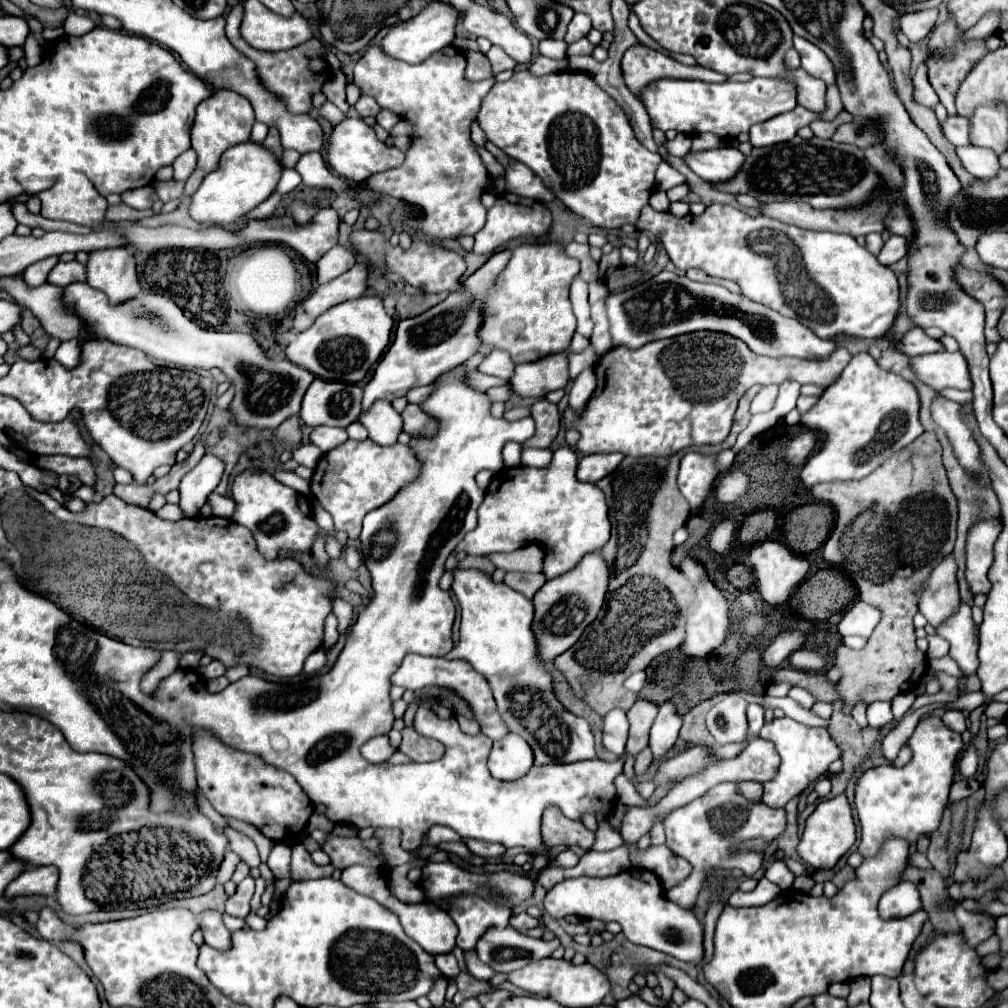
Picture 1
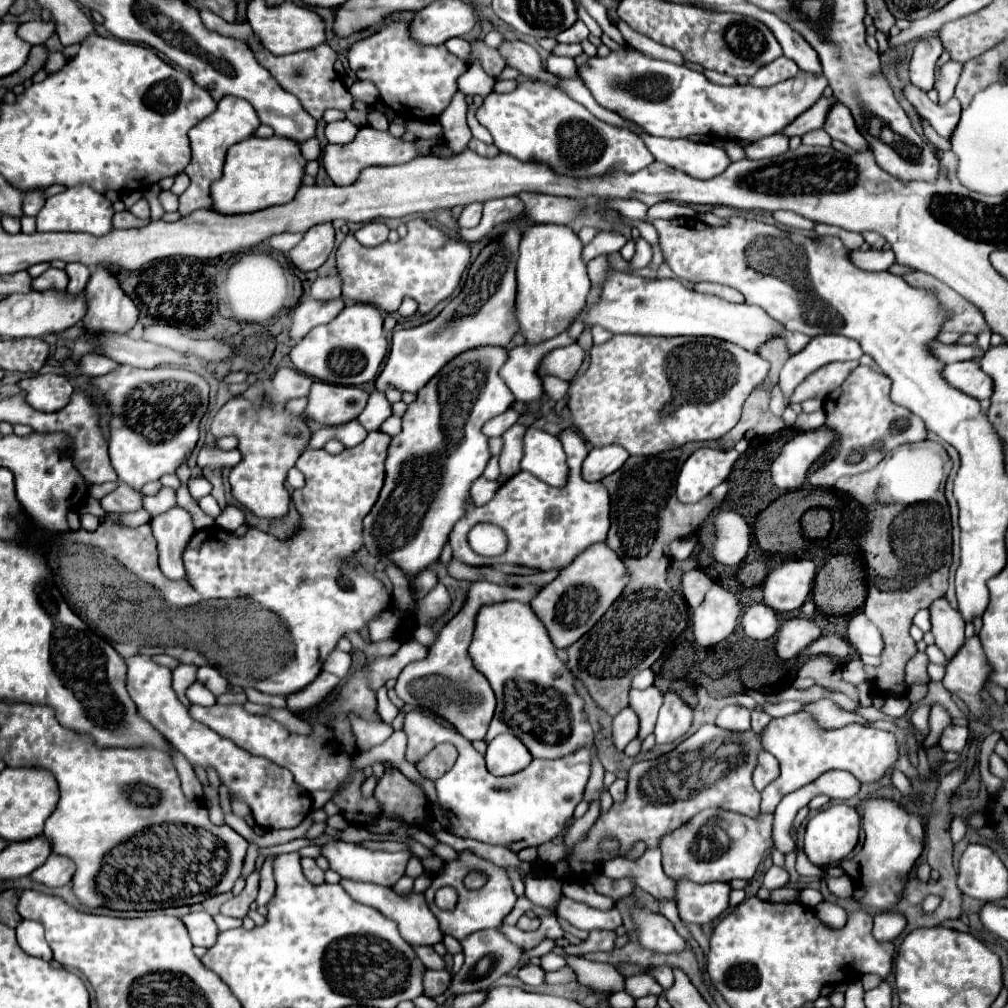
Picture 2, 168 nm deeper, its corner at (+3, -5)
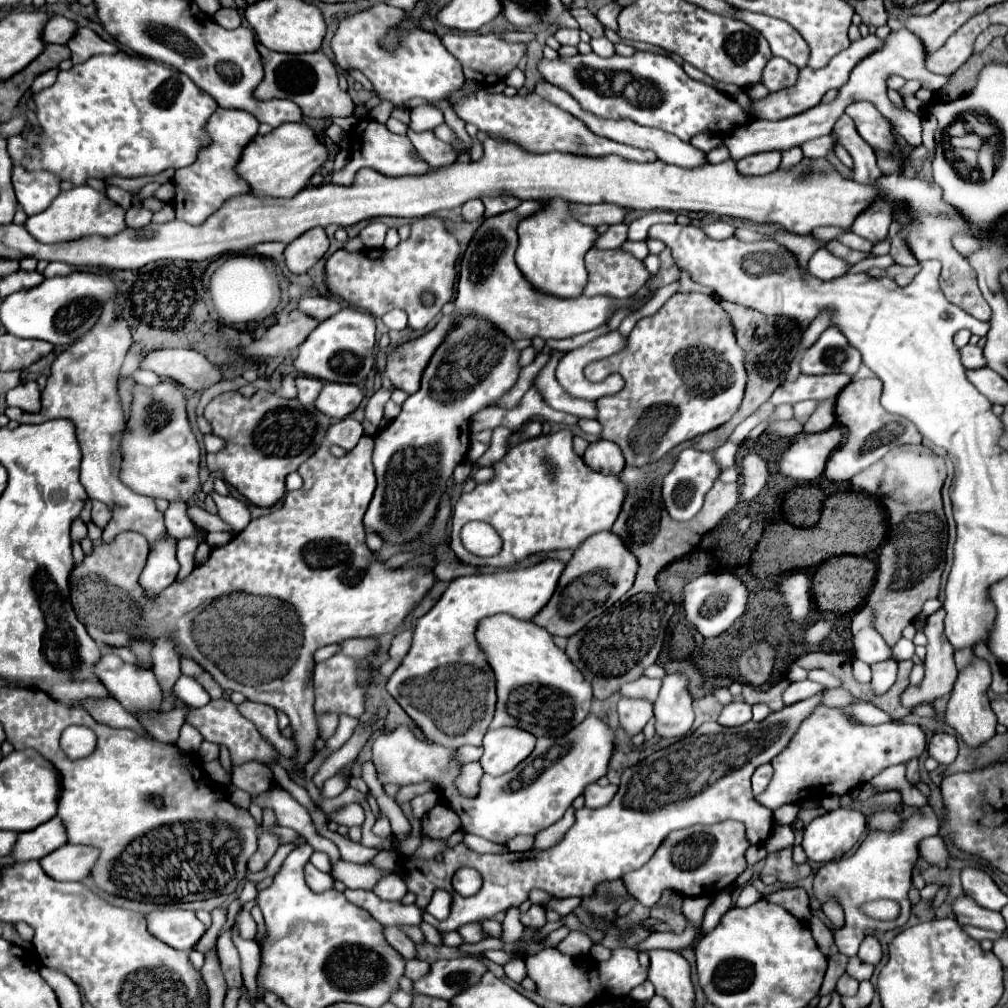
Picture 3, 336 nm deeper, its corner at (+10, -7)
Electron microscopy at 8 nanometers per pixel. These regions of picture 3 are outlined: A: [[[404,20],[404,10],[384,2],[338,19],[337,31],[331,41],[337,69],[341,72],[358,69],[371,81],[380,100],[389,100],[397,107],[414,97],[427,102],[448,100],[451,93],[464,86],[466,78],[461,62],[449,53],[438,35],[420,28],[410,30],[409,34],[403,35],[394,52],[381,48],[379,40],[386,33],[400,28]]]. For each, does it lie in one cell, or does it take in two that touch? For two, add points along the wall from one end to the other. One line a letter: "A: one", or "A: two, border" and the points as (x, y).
A: one

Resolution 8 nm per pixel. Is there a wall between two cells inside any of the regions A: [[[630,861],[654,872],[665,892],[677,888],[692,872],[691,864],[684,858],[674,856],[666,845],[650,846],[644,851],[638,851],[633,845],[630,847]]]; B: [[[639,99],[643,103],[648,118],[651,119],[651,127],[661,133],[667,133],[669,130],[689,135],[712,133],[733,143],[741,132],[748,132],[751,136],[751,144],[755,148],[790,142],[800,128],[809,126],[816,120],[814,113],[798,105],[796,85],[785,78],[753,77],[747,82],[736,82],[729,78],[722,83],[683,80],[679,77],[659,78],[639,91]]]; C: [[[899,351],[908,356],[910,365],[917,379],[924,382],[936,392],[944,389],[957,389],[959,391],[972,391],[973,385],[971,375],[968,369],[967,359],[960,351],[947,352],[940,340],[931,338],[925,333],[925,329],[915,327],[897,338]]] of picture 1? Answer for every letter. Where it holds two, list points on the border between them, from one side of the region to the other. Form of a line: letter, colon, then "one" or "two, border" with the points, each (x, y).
A: one
B: two, border (798, 105), (789, 111), (779, 113), (769, 119), (756, 123), (748, 132)
C: two, border (945, 351), (922, 353), (910, 358)

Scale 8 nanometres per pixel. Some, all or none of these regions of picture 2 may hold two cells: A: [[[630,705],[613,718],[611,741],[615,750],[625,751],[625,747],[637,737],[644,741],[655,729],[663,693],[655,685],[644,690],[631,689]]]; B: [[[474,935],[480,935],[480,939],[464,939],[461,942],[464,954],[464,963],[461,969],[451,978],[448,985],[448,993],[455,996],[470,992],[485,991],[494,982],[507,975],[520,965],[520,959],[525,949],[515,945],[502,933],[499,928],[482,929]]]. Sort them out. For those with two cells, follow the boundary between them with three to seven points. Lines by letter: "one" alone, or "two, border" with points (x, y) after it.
A: two, border (628, 707), (634, 711), (638, 720), (637, 736)
B: one

